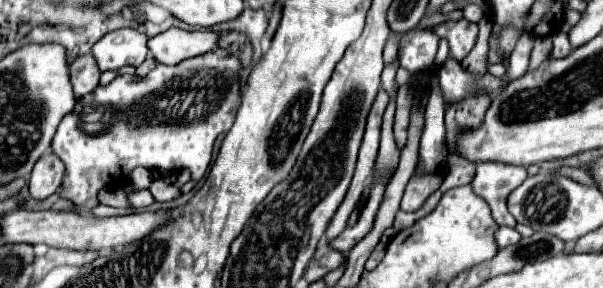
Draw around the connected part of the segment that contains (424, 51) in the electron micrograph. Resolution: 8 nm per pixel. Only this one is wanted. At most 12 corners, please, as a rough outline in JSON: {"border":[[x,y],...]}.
{"border":[[409,30],[399,40],[399,64],[411,74],[435,60],[439,36]]}

